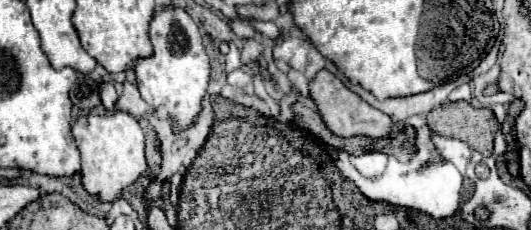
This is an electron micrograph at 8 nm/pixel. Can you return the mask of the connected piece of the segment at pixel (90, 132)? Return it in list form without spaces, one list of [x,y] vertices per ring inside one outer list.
[[[126,112],[114,114],[88,114],[80,116],[72,126],[72,136],[82,154],[80,182],[90,196],[98,196],[100,202],[114,202],[124,188],[128,188],[146,170],[144,160],[144,130],[138,120]]]

